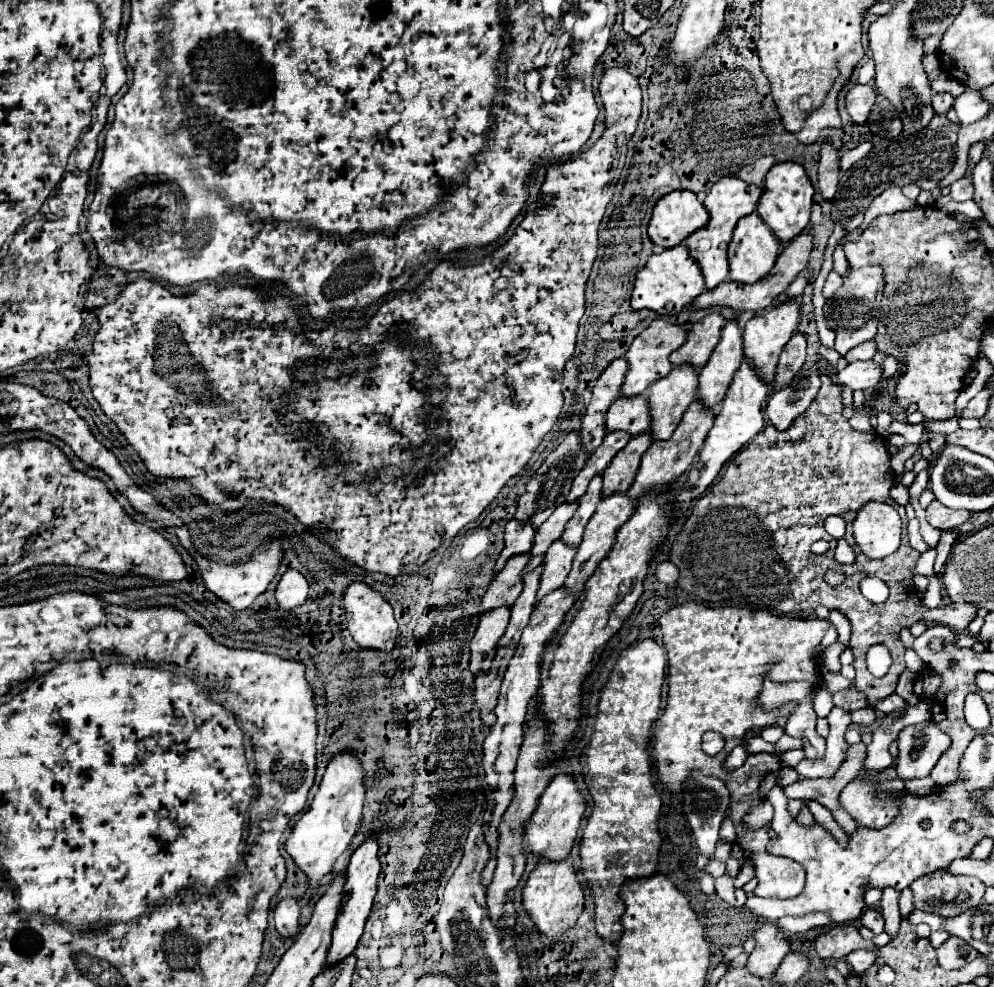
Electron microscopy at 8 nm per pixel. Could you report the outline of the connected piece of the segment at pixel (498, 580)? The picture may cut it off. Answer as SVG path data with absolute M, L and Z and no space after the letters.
M520 553L506 561L506 565L496 573L494 581L490 583L486 595L482 597L480 613L500 605L512 605L516 601L516 597L522 591L522 583L524 583L522 573L528 561L530 561L530 553Z

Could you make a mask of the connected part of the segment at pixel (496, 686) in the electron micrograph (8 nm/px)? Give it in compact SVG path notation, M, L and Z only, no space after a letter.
M502 645L496 651L496 657L492 659L492 667L488 673L478 673L474 679L476 685L476 703L478 709L482 713L482 721L484 725L492 727L496 723L496 701L500 695L500 681L504 677L504 665L508 665L508 661L512 659L514 653L514 645Z

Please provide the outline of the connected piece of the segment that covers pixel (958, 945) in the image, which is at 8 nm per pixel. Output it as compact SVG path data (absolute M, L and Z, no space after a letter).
M950 937L936 951L938 951L938 963L944 969L960 969L962 965L978 957L976 949L972 949L966 941L960 941L958 937Z

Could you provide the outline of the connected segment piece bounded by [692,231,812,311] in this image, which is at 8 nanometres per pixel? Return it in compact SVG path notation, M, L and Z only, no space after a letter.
M804 231L804 233L800 233L800 237L794 237L792 241L786 243L784 251L776 259L776 265L772 267L772 271L764 279L760 279L752 285L744 285L744 283L736 283L736 281L722 281L716 289L700 293L700 297L696 297L692 301L692 307L704 309L704 307L714 307L714 305L726 305L732 309L750 309L750 311L766 309L792 283L792 279L808 265L810 251L812 251L812 235L810 235L810 231Z

